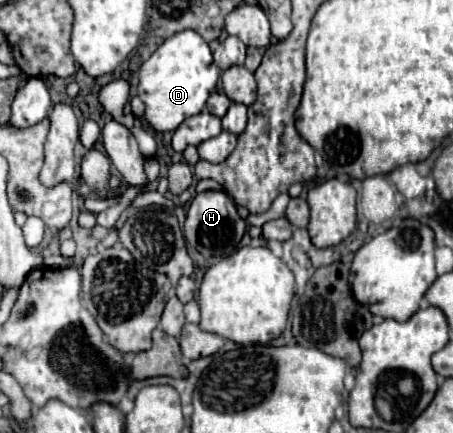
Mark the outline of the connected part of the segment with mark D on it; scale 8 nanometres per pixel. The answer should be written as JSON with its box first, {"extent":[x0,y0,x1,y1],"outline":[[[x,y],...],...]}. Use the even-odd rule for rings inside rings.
{"extent":[138,31,220,131],"outline":[[[182,31],[172,35],[170,39],[166,39],[152,55],[148,61],[142,63],[140,71],[138,71],[138,97],[144,101],[146,105],[146,113],[144,117],[148,119],[148,123],[156,129],[156,131],[176,131],[180,127],[180,123],[192,115],[198,115],[202,111],[202,107],[206,105],[208,95],[216,89],[218,83],[218,75],[220,69],[214,65],[212,61],[212,53],[208,43],[196,33],[196,31]]]}

